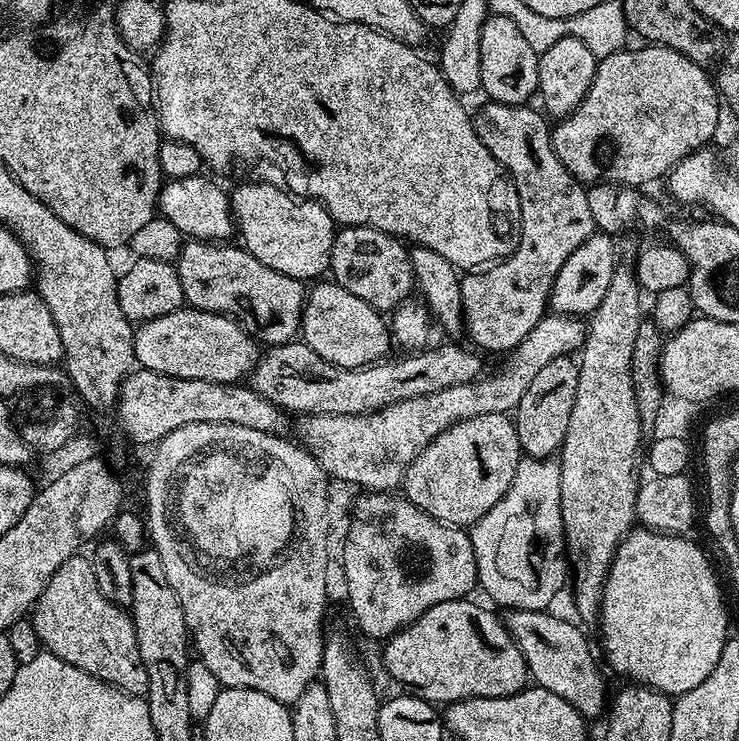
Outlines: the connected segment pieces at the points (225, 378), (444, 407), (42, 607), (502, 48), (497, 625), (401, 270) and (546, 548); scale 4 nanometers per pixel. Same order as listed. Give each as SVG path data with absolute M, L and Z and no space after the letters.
M187 306L174 310L170 314L162 314L162 318L143 321L133 331L132 342L136 364L139 367L174 378L218 382L219 384L241 383L255 368L256 361L262 355L261 345L252 336L248 335L248 331L236 320L217 312L203 312L197 308Z
M547 313L518 347L511 350L505 359L507 361L494 373L483 375L469 383L456 383L454 386L418 398L406 398L402 402L394 402L373 412L297 415L294 420L294 432L296 428L297 436L295 439L319 462L322 470L328 473L333 481L345 480L348 484L357 484L360 490L391 493L403 485L404 474L410 462L434 437L444 432L450 425L466 418L478 417L479 414L513 413L536 373L542 370L547 362L579 351L584 344L586 334L585 323L579 317Z
M87 555L71 556L58 566L54 578L50 578L46 590L37 598L30 619L43 651L132 696L143 697L147 693L146 666L142 666L142 654L138 654L138 638L131 615L98 590Z
M489 15L481 34L481 82L480 88L489 101L498 104L523 104L537 95L538 66L540 57L530 48L521 31L508 17Z
M472 598L438 602L438 606L430 606L430 610L426 610L426 614L418 617L413 624L407 624L402 631L394 633L394 635L383 641L382 648L384 648L384 668L404 687L401 689L407 690L413 696L421 696L421 698L436 706L447 706L454 700L469 700L479 696L482 698L512 696L515 692L519 692L521 688L525 687L526 681L529 679L528 667L522 658L522 650L518 650L514 638L504 629L503 619L499 615L495 616L490 609L483 608L480 604L475 604Z
M341 227L334 238L330 272L335 283L341 284L350 294L362 298L377 312L388 314L405 303L414 292L412 267L405 241L386 234L377 228Z
M523 457L517 461L516 470L514 474L514 480L512 480L510 486L507 488L506 494L495 503L494 506L490 508L478 520L476 524L471 525L469 529L469 536L471 538L471 546L473 547L473 552L475 556L476 564L476 575L477 583L479 587L496 602L502 605L502 608L514 609L524 609L524 610L534 610L535 612L545 611L550 605L548 605L559 592L560 588L563 586L565 580L568 580L568 562L566 559L566 547L564 539L564 528L563 528L563 518L561 514L561 502L560 502L560 466L559 463L552 458L539 458L539 457Z

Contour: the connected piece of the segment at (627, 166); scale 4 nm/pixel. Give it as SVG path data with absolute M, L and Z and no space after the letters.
M640 46L602 57L586 98L551 129L552 145L566 170L585 185L608 182L617 186L645 186L668 173L691 152L705 147L720 124L722 101L713 77L689 56L659 46Z

